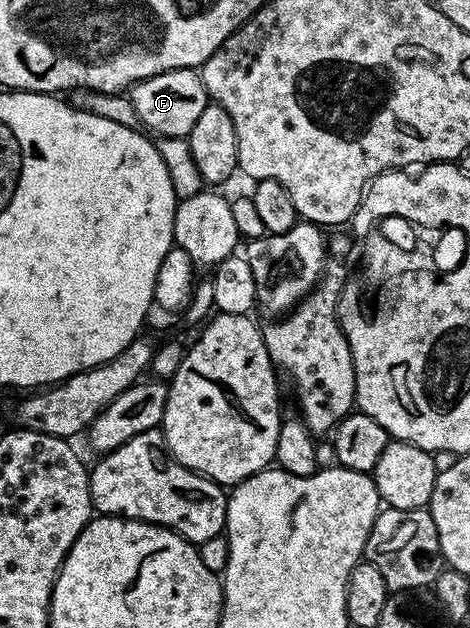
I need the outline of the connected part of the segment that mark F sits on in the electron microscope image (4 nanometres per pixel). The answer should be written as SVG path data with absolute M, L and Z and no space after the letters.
M175 69L162 75L154 75L145 81L137 81L130 90L130 100L137 122L157 138L187 138L194 123L198 123L198 115L202 115L202 111L210 103L208 92L204 90L196 69Z

